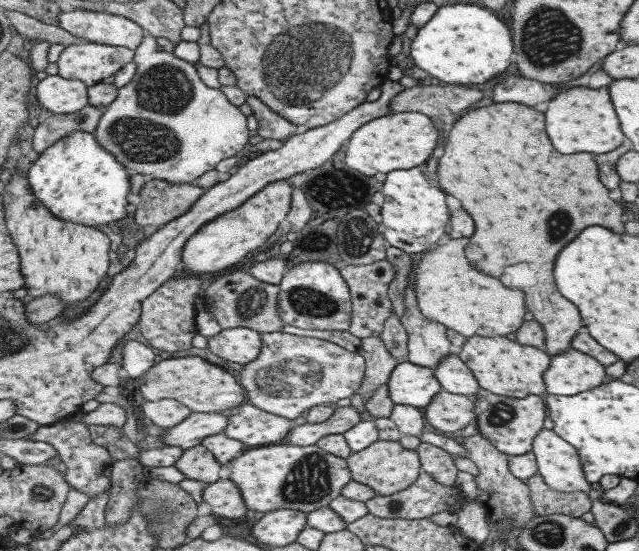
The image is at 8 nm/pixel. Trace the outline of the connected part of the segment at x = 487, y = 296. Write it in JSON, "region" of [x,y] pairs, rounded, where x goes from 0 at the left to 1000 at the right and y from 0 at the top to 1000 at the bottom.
{"region":[[[707,434],[693,445],[681,445],[676,454],[667,454],[648,490],[648,539],[651,543],[656,566],[670,579],[690,586],[701,597],[714,601],[726,612],[753,608],[754,612],[789,610],[804,604],[820,583],[820,532],[792,525],[779,506],[754,499],[751,492],[742,488],[726,463],[732,434]]]}

